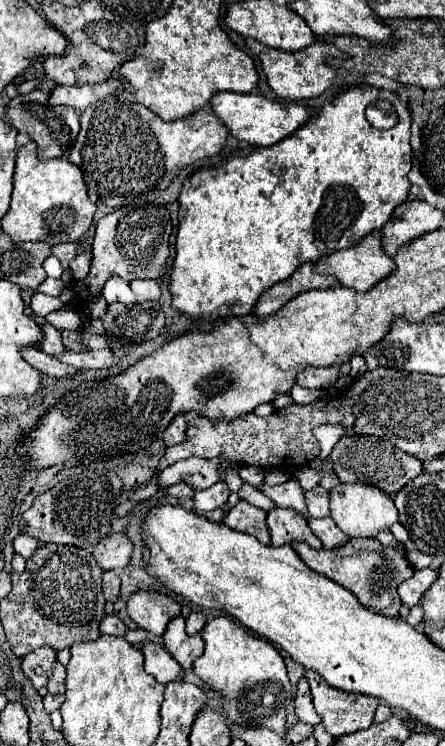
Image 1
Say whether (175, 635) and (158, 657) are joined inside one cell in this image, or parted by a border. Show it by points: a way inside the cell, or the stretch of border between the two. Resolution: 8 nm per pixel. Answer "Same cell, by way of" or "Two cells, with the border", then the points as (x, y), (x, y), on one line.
Two cells, with the border (163, 646), (167, 653), (181, 665), (184, 672)

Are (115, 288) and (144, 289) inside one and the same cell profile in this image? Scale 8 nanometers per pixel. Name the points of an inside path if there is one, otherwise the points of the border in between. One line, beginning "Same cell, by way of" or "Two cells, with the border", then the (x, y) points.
Two cells, with the border (130, 282), (130, 286), (133, 290), (133, 293), (135, 293), (135, 295), (137, 295), (137, 297), (140, 298), (140, 300)

